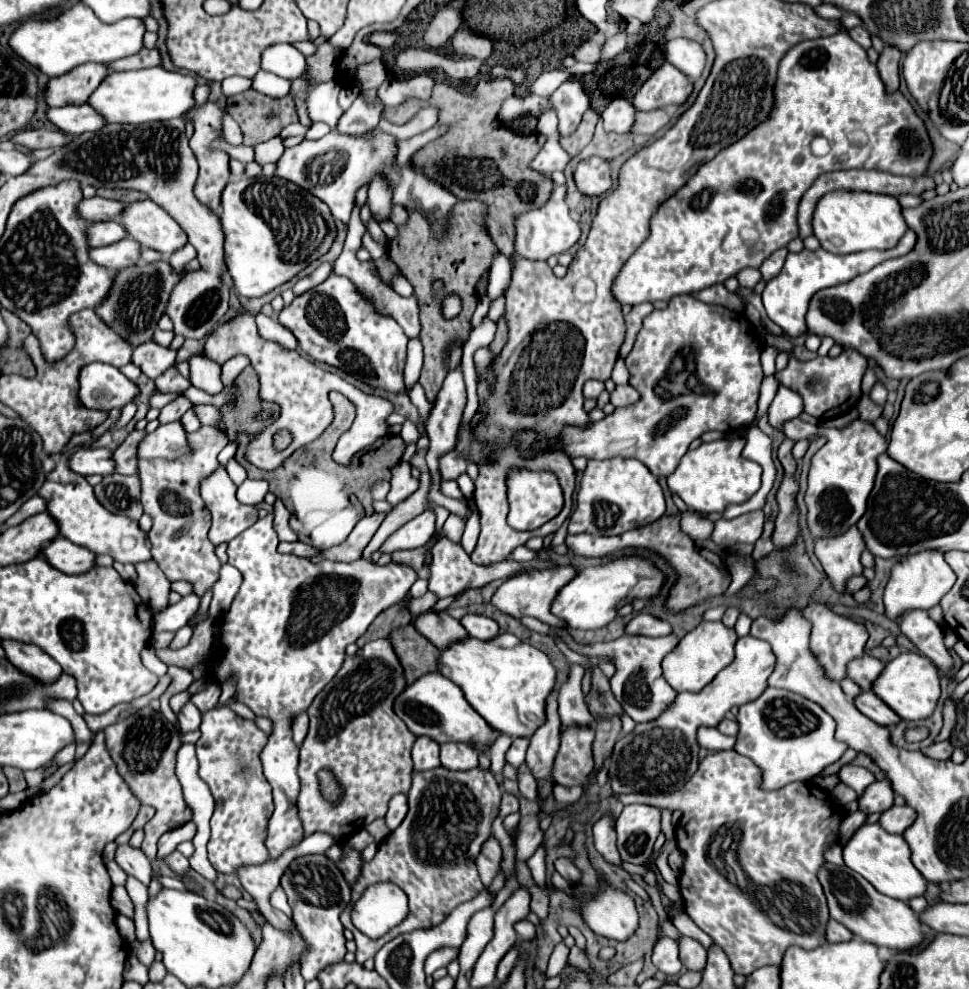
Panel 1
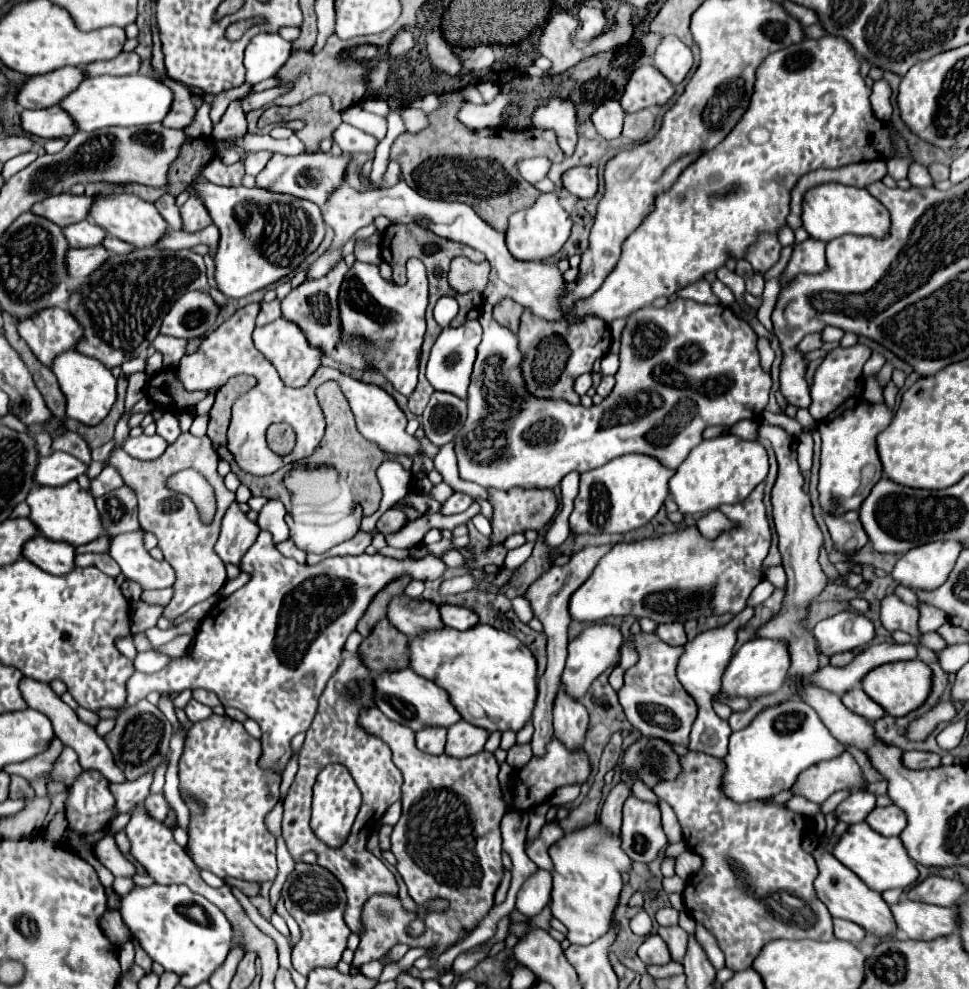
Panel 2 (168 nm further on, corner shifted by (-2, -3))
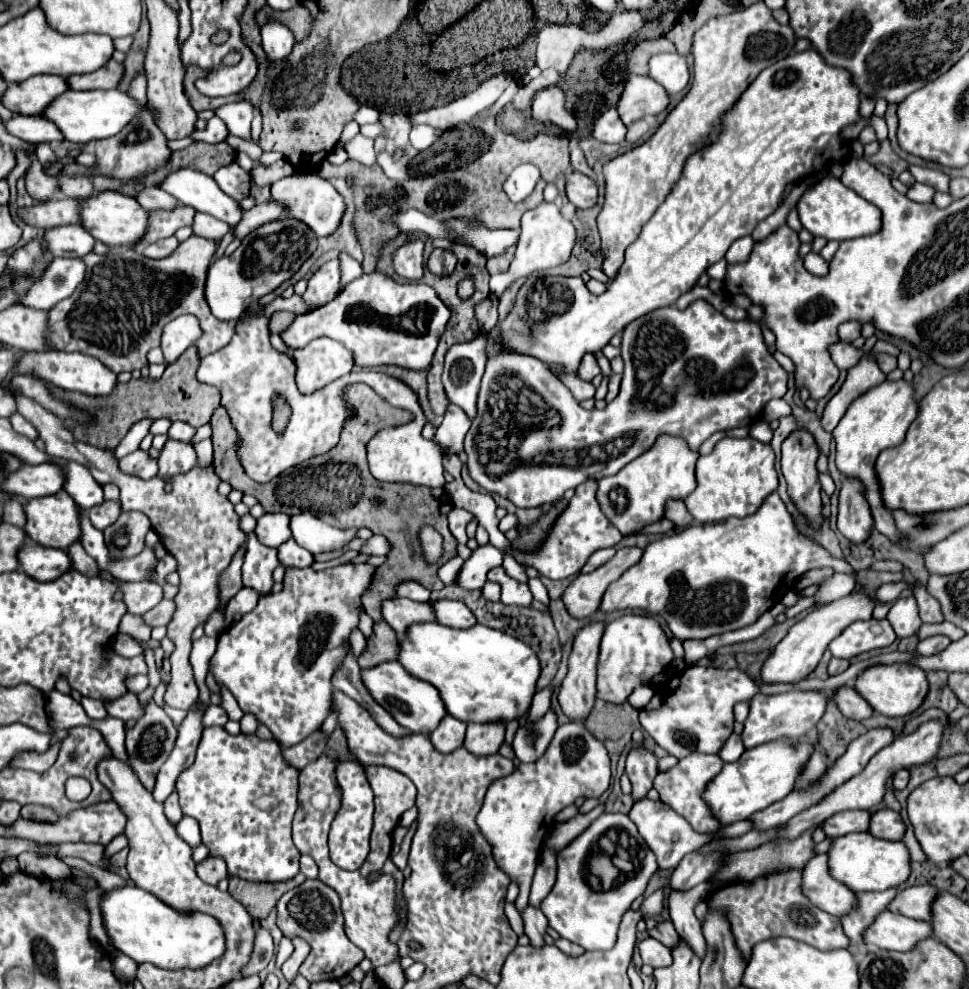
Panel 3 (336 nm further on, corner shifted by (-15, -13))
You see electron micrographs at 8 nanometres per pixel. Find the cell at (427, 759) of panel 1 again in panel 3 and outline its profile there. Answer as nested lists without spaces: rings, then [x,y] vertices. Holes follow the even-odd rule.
[[[446,716],[444,722],[440,722],[440,726],[430,734],[430,742],[434,744],[434,748],[442,754],[450,754],[454,750],[458,750],[464,742],[464,732],[466,732],[466,724],[460,722],[458,718]]]

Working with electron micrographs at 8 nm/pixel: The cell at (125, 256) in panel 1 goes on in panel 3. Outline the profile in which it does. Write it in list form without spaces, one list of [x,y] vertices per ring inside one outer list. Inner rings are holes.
[[[54,258],[52,266],[44,272],[40,282],[34,282],[26,294],[20,296],[20,304],[48,310],[60,300],[68,298],[86,276],[86,264],[82,258]]]

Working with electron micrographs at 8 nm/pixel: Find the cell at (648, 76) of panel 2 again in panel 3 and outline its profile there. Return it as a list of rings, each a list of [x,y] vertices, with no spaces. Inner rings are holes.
[[[630,74],[624,86],[624,96],[618,104],[618,114],[628,126],[648,114],[660,114],[670,104],[670,96],[654,78]]]

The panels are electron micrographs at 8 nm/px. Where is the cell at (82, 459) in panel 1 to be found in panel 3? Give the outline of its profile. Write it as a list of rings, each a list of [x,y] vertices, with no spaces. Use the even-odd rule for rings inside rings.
[[[36,464],[36,466],[24,466],[20,474],[12,474],[8,478],[6,490],[12,490],[12,494],[20,494],[24,500],[40,498],[40,496],[50,496],[58,494],[64,490],[66,484],[66,474],[60,466],[56,464]]]

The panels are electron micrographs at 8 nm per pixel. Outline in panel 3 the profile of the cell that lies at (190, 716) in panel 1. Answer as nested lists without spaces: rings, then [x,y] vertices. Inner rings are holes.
[[[210,704],[210,706],[206,708],[204,716],[202,716],[204,728],[208,728],[208,726],[224,726],[226,722],[228,722],[226,712],[224,712],[220,706],[214,706],[214,704]]]

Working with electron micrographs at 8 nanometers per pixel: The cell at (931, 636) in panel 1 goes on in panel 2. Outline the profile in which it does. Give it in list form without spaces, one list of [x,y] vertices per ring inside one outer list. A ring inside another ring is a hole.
[[[889,594],[881,600],[881,624],[889,630],[903,630],[909,632],[915,640],[919,638],[919,630],[917,630],[917,620],[919,620],[919,610],[915,606],[905,604],[901,598],[897,598],[895,594]]]

